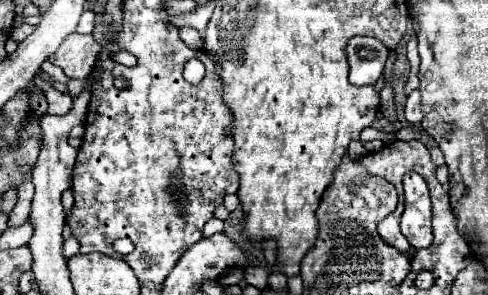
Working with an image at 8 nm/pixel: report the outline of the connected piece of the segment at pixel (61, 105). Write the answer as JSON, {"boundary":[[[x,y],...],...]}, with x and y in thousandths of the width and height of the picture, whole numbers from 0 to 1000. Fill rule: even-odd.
{"boundary":[[[72,261],[68,281],[80,288],[80,295],[92,308],[96,342],[100,342],[100,369],[96,369],[100,390],[133,390],[133,383],[145,369],[150,329],[141,329],[141,322],[133,322],[133,315],[117,315],[117,308],[113,308],[96,275],[88,275],[84,261]]]}

